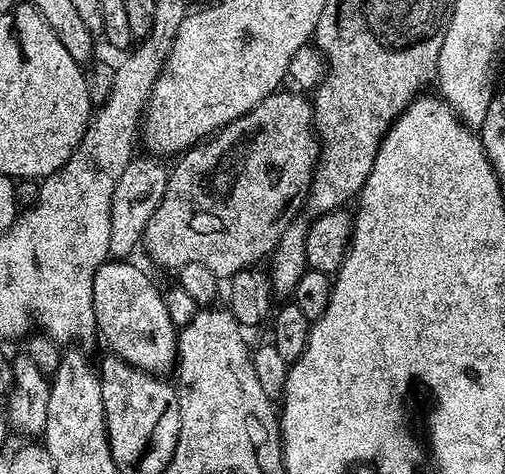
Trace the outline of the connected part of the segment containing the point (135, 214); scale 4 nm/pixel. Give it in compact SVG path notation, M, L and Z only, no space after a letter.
M151 155L135 156L120 175L112 193L110 254L113 258L129 260L134 250L139 250L140 242L145 236L148 221L163 199L167 187L169 170L159 158Z

